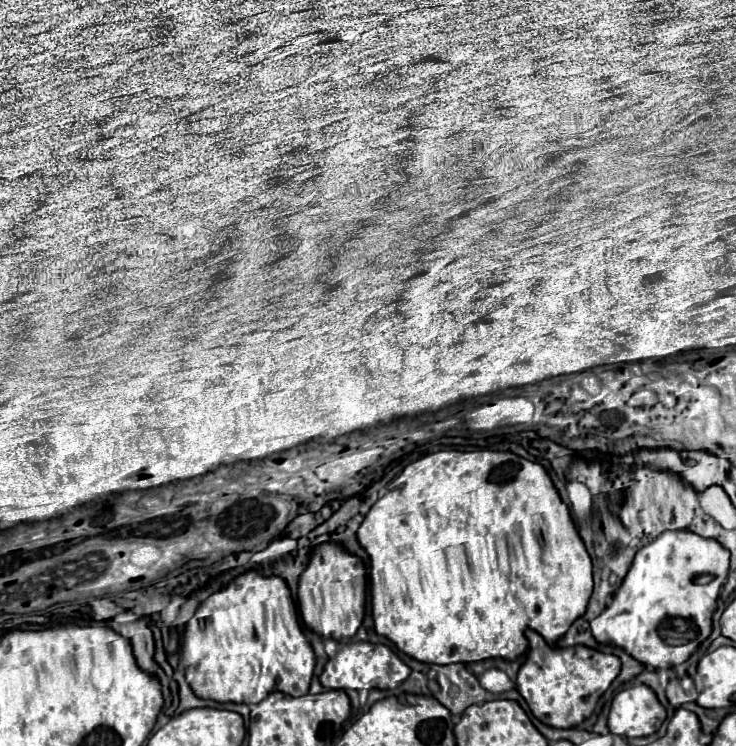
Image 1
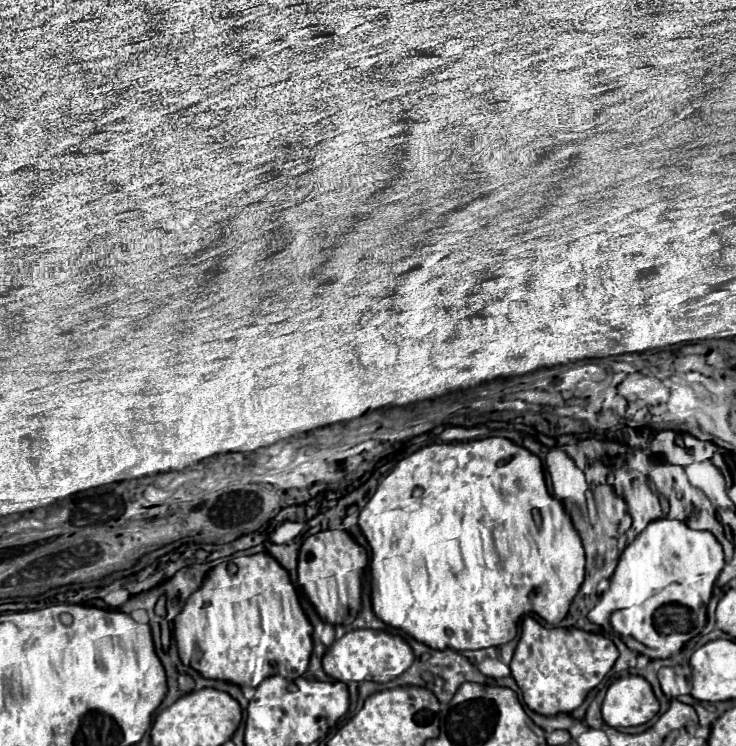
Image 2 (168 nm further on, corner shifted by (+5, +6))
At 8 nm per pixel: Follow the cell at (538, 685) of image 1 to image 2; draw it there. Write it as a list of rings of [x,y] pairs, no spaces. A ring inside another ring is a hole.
[[[526,616],[510,670],[528,708],[536,714],[556,716],[576,710],[586,700],[588,692],[604,680],[616,658],[618,650],[614,642],[600,634],[578,628],[544,628],[538,620]]]

